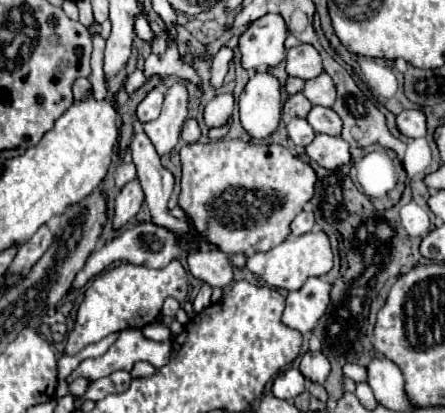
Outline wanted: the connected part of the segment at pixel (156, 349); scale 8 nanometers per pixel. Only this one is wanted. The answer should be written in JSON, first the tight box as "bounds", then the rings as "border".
{"bounds":[65,329,171,383],"border":[[[123,329],[119,339],[109,347],[109,351],[97,359],[85,359],[81,365],[65,379],[73,383],[77,377],[89,377],[89,381],[97,381],[101,377],[109,377],[113,371],[131,371],[137,361],[147,361],[155,369],[161,369],[169,363],[171,341],[153,341],[143,335],[141,329]]]}

